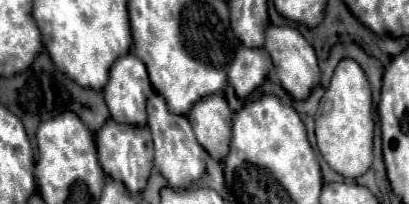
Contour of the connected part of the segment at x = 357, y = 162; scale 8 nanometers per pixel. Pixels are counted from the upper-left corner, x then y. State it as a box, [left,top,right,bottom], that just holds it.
[316,59,374,179]

